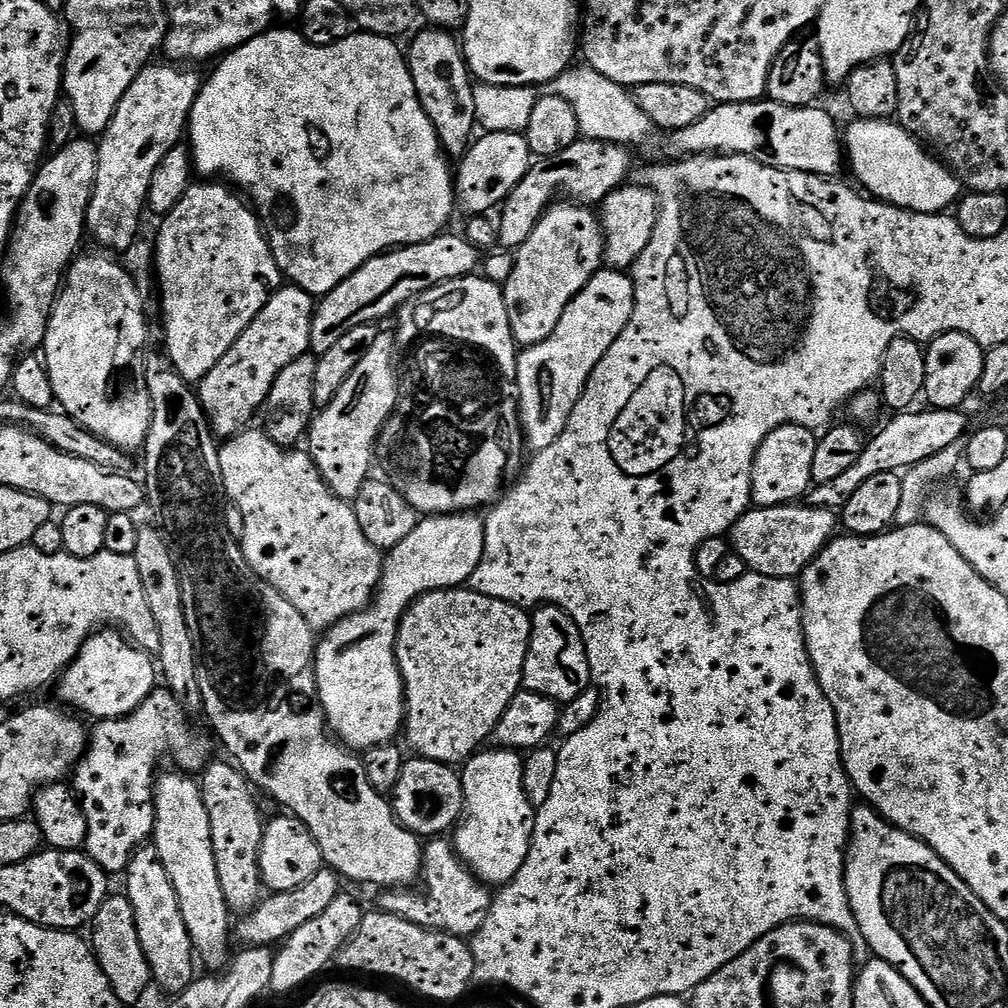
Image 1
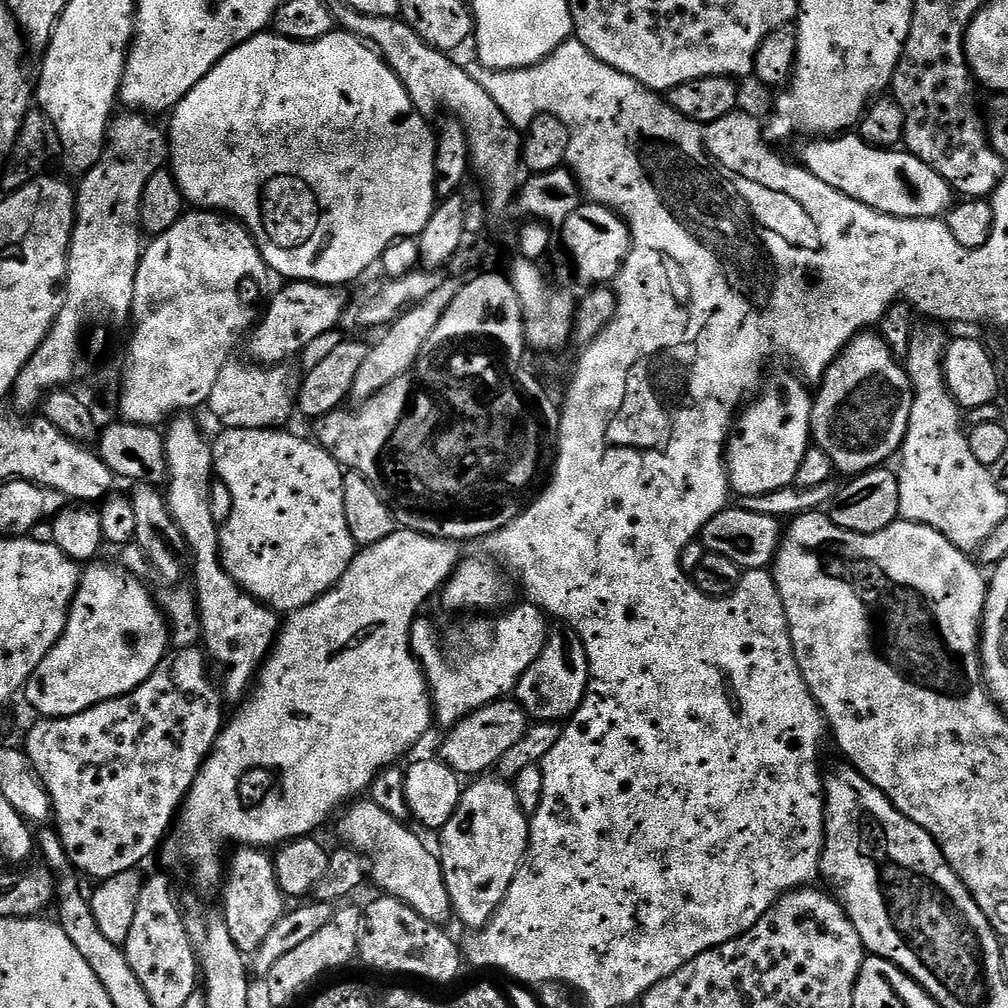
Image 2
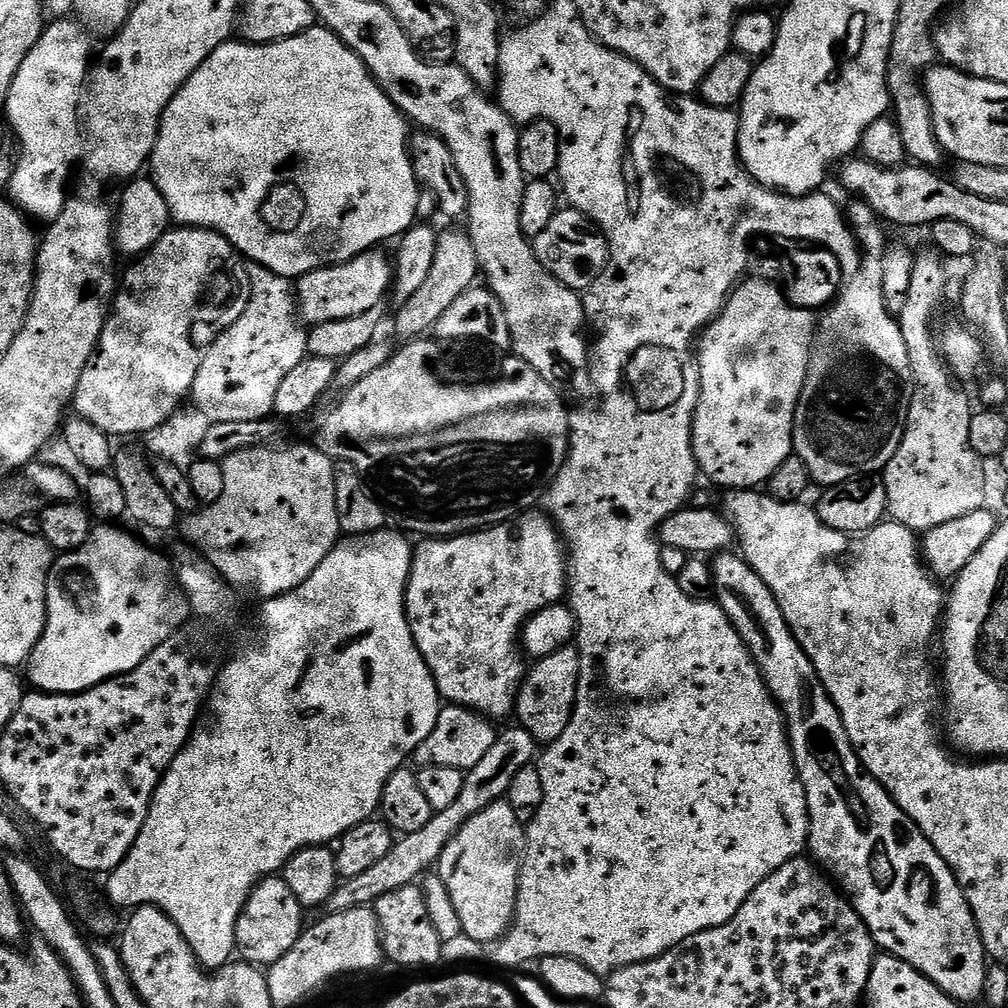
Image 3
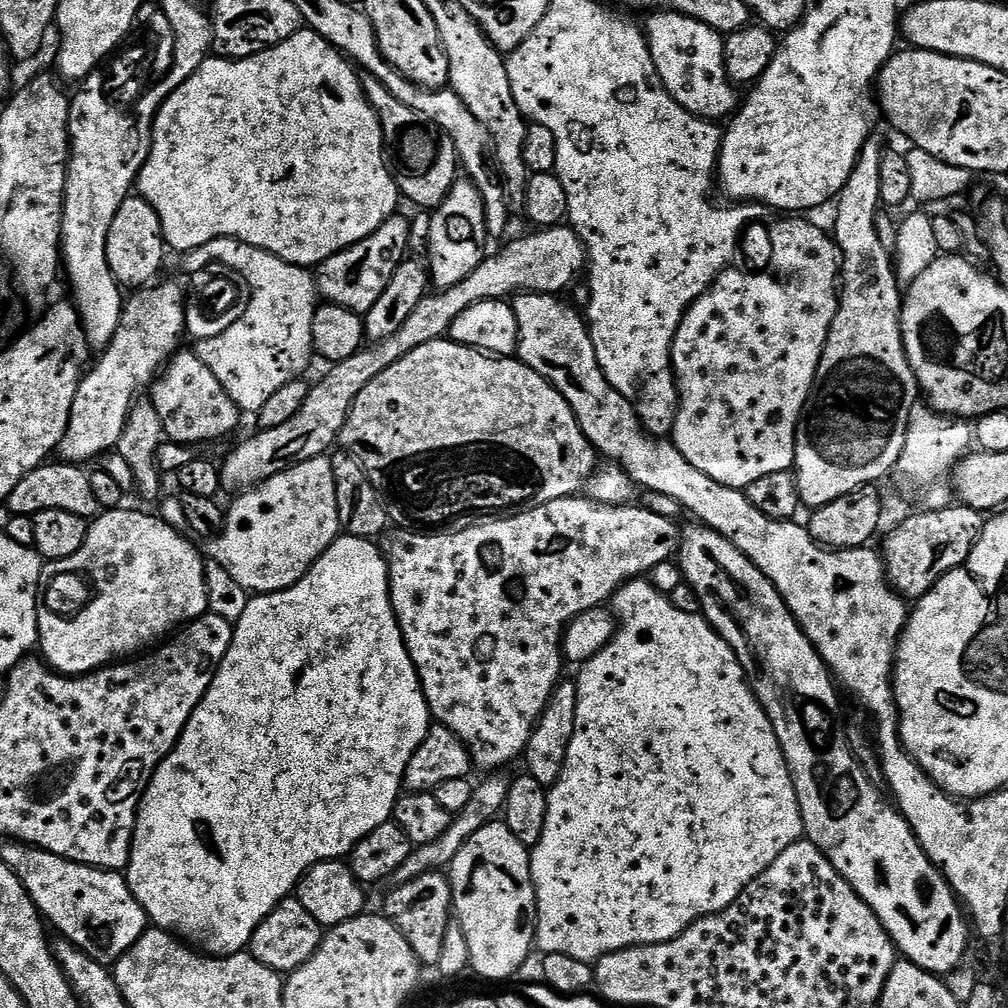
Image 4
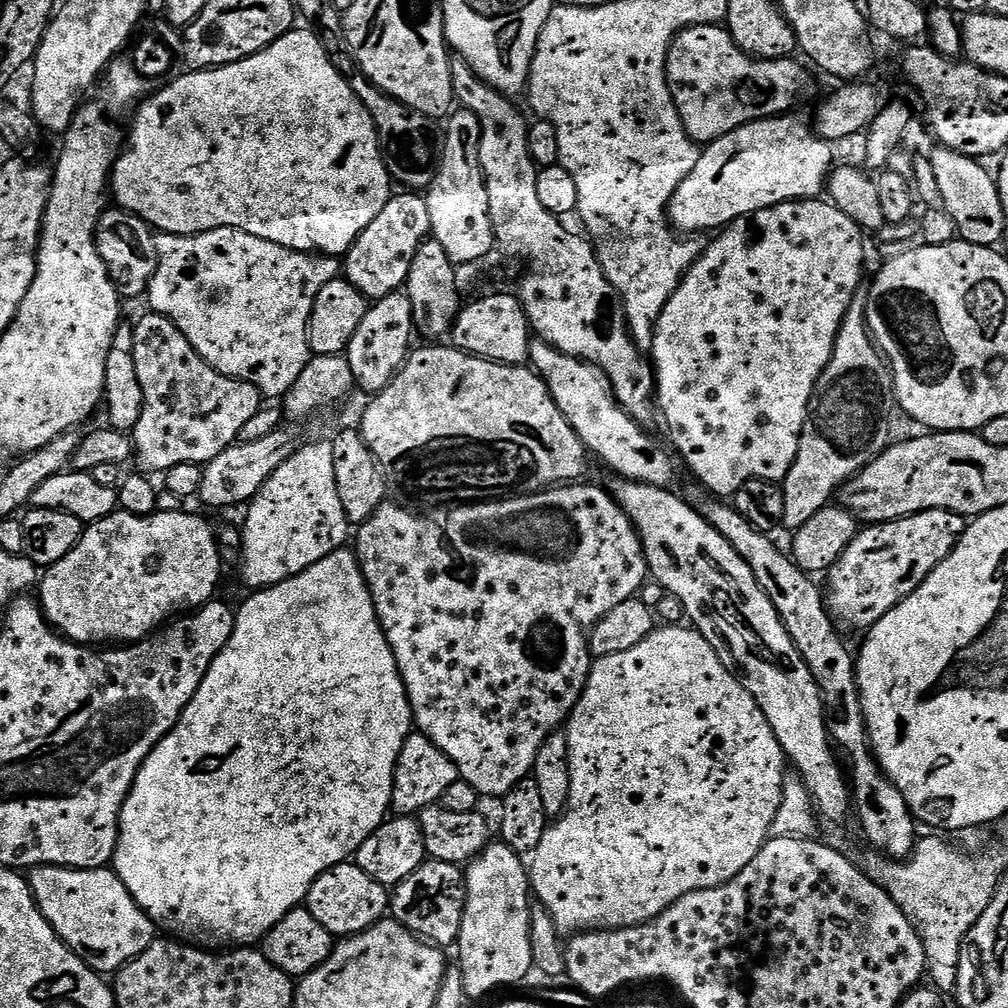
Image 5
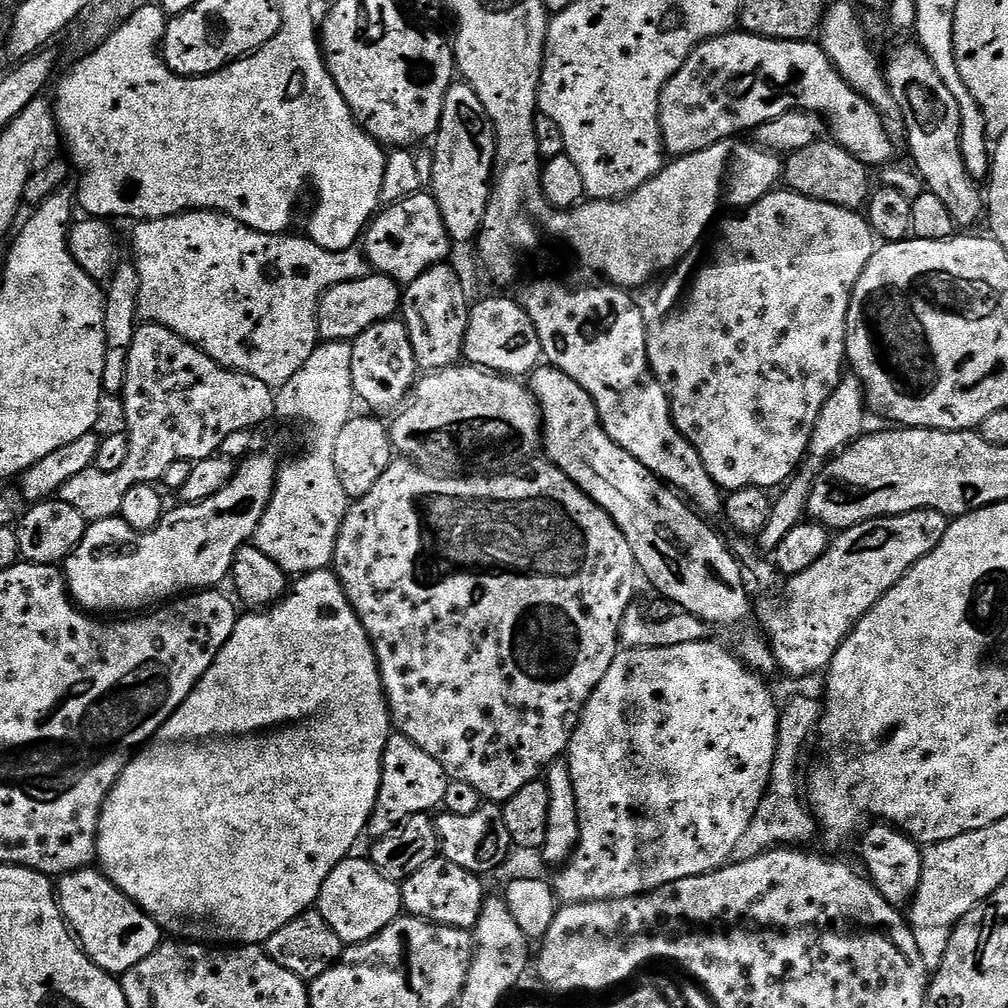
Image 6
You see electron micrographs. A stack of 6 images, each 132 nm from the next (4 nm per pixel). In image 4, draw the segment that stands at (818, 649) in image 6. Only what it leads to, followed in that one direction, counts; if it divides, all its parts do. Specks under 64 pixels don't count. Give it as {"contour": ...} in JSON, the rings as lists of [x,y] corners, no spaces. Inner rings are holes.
{"contour":[[[949,506],[936,511],[917,511],[917,516],[908,516],[884,540],[882,555],[884,571],[888,574],[888,582],[909,601],[915,602],[934,587],[950,570],[960,568],[968,560],[970,550],[976,545],[981,530],[986,523],[985,513],[967,506]]]}

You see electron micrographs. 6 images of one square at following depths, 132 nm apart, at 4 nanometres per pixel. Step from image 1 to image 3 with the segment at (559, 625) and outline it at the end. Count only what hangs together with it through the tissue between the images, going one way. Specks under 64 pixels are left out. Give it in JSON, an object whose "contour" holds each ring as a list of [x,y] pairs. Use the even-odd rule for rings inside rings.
{"contour":[[[572,646],[537,660],[531,665],[524,687],[516,699],[514,716],[515,719],[520,719],[517,720],[519,727],[524,728],[536,739],[537,745],[552,745],[558,738],[562,738],[564,731],[570,726],[576,709],[579,677],[580,653]]]}

